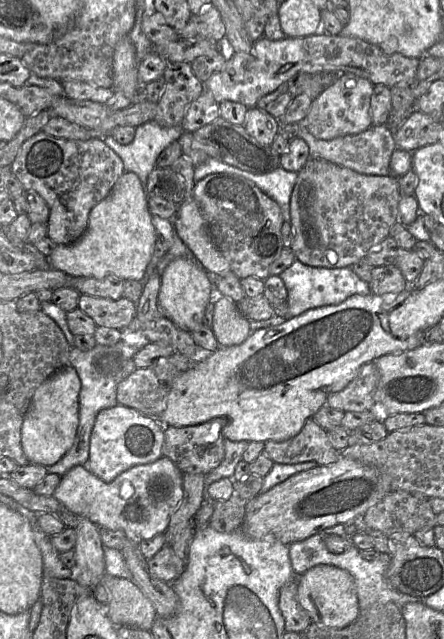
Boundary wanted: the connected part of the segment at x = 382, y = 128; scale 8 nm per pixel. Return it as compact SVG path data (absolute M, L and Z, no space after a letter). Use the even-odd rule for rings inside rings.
M306 118L294 124L299 124L298 137L307 143L311 158L323 158L360 174L392 175L397 179L412 169L412 152L397 148L394 131L387 125L371 125L358 134L340 136L331 140L321 140L315 138L309 132Z

